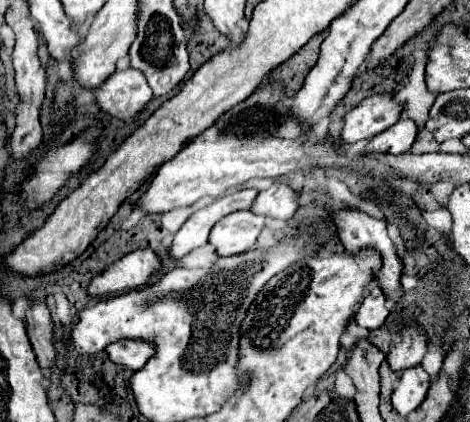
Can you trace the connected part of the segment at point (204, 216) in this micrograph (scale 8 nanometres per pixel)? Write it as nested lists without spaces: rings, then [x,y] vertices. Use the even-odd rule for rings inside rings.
[[[237,189],[225,197],[215,199],[211,205],[195,211],[185,221],[185,225],[179,229],[179,233],[175,235],[173,245],[171,245],[171,257],[181,259],[183,255],[191,253],[193,249],[205,245],[213,225],[233,211],[251,209],[257,193],[259,193],[259,189]]]

